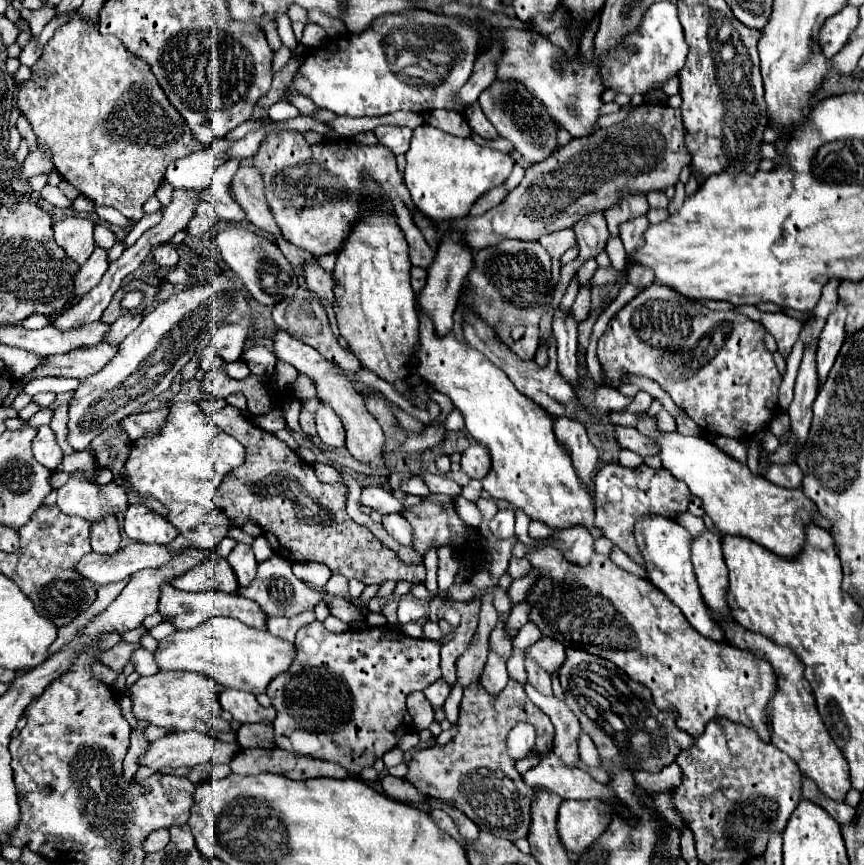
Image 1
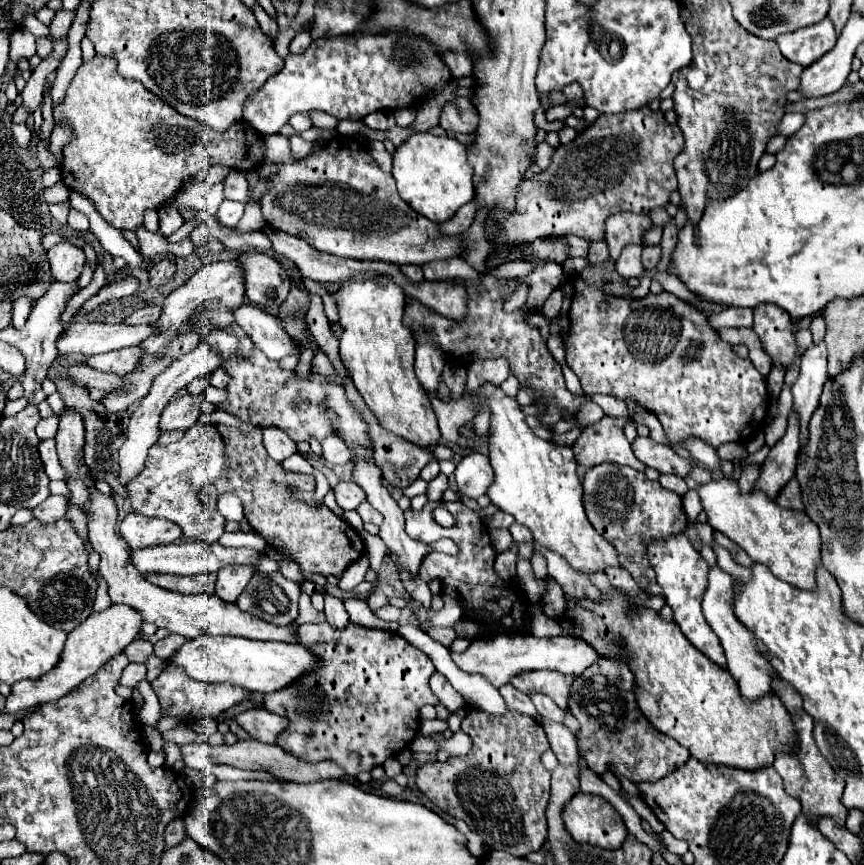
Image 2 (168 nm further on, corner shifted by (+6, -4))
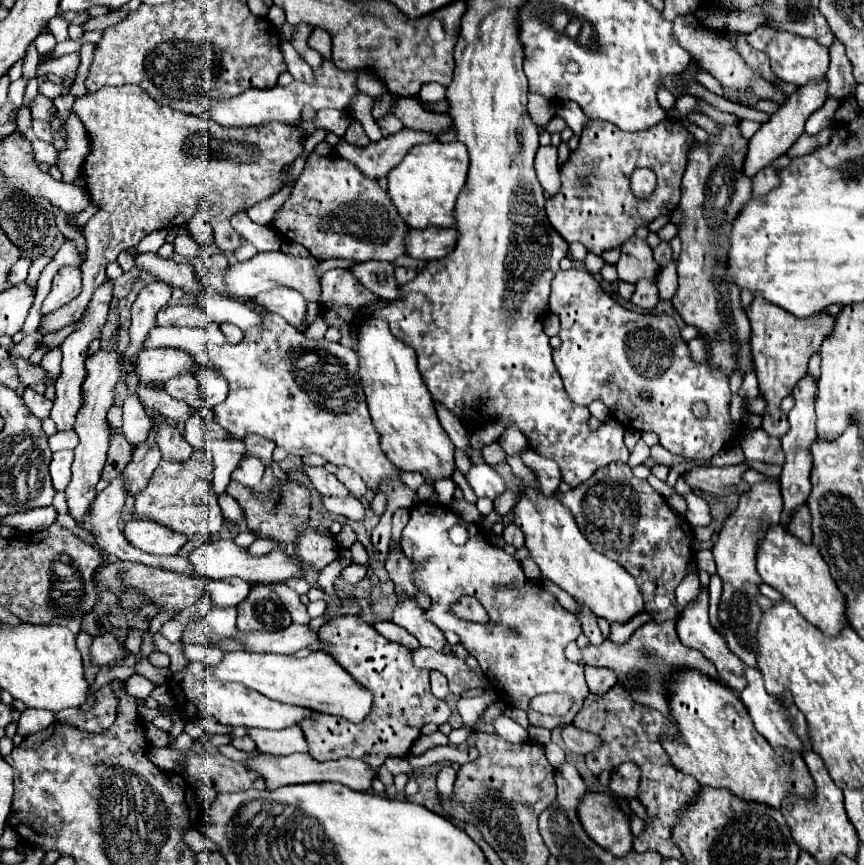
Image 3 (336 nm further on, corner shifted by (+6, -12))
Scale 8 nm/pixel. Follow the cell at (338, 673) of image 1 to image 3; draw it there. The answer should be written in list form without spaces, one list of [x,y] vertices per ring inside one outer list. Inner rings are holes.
[[[351,614],[337,616],[329,624],[321,626],[319,638],[321,644],[327,646],[325,652],[329,652],[329,656],[335,658],[337,664],[345,668],[345,672],[349,672],[359,686],[365,686],[373,694],[373,710],[359,724],[331,714],[321,714],[317,710],[311,714],[311,718],[303,718],[299,726],[309,744],[309,754],[315,760],[327,762],[349,756],[367,762],[369,766],[373,766],[373,770],[379,770],[385,758],[403,758],[409,754],[413,742],[421,734],[423,724],[447,722],[451,714],[449,706],[445,704],[445,700],[439,700],[431,694],[431,672],[413,666],[409,648],[389,642],[379,632],[375,632],[373,626]]]

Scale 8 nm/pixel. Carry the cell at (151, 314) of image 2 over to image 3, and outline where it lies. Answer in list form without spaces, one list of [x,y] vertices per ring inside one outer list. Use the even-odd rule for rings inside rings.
[[[165,306],[157,314],[157,326],[189,326],[189,328],[201,328],[209,322],[209,316],[205,316],[197,306]]]

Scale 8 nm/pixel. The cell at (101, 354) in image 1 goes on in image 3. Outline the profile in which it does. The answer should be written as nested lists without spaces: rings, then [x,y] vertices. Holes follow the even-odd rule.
[[[155,348],[155,350],[141,350],[137,354],[137,366],[133,366],[133,374],[141,378],[141,382],[167,382],[169,378],[181,374],[193,366],[193,358],[175,348]]]

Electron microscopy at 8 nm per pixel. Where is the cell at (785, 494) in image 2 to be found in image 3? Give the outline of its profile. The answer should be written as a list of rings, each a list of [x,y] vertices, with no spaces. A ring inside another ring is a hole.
[[[801,504],[793,512],[787,528],[791,530],[791,534],[795,534],[797,538],[801,538],[803,542],[807,542],[807,544],[811,542],[811,514],[809,514],[809,508],[805,504]]]

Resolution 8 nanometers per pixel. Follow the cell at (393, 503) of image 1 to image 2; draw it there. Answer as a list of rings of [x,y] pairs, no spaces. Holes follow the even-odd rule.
[[[339,480],[337,486],[333,488],[335,492],[335,500],[337,504],[343,508],[343,510],[355,510],[363,500],[365,500],[365,492],[353,484],[353,482],[345,482],[345,480]]]

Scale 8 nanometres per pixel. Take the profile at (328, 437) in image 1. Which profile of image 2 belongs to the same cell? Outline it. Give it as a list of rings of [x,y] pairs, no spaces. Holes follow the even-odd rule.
[[[337,436],[325,438],[325,442],[321,442],[321,446],[323,446],[323,458],[327,462],[331,462],[331,464],[347,464],[347,462],[353,460],[351,450]]]

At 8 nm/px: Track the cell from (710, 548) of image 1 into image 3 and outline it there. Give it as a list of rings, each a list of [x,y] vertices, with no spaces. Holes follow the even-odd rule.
[[[745,664],[745,678],[747,678],[747,686],[745,690],[739,694],[741,702],[745,704],[755,728],[759,734],[763,734],[767,738],[767,742],[779,750],[805,750],[807,746],[811,748],[811,742],[807,738],[807,722],[805,722],[805,716],[793,706],[791,698],[785,696],[785,698],[777,698],[773,694],[769,694],[763,686],[763,678],[761,678],[761,672],[757,668],[751,668]]]

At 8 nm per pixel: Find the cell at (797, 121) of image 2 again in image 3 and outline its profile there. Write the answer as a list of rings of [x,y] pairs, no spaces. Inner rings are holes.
[[[829,98],[825,102],[825,106],[821,106],[817,112],[813,112],[805,124],[805,132],[815,136],[819,134],[823,128],[827,128],[831,124],[831,120],[835,118],[835,110],[839,106],[839,100],[837,98]]]

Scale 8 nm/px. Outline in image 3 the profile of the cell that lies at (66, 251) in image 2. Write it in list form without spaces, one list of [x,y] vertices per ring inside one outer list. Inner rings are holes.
[[[63,266],[55,278],[49,296],[41,306],[41,314],[49,314],[69,300],[73,300],[81,292],[81,268],[79,266]]]

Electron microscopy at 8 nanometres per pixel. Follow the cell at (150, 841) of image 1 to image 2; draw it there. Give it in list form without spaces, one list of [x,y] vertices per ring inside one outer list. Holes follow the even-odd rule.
[[[183,818],[179,820],[173,820],[167,830],[165,830],[165,842],[167,842],[167,848],[175,848],[179,842],[183,842],[187,838],[187,832],[185,832],[185,822]]]

